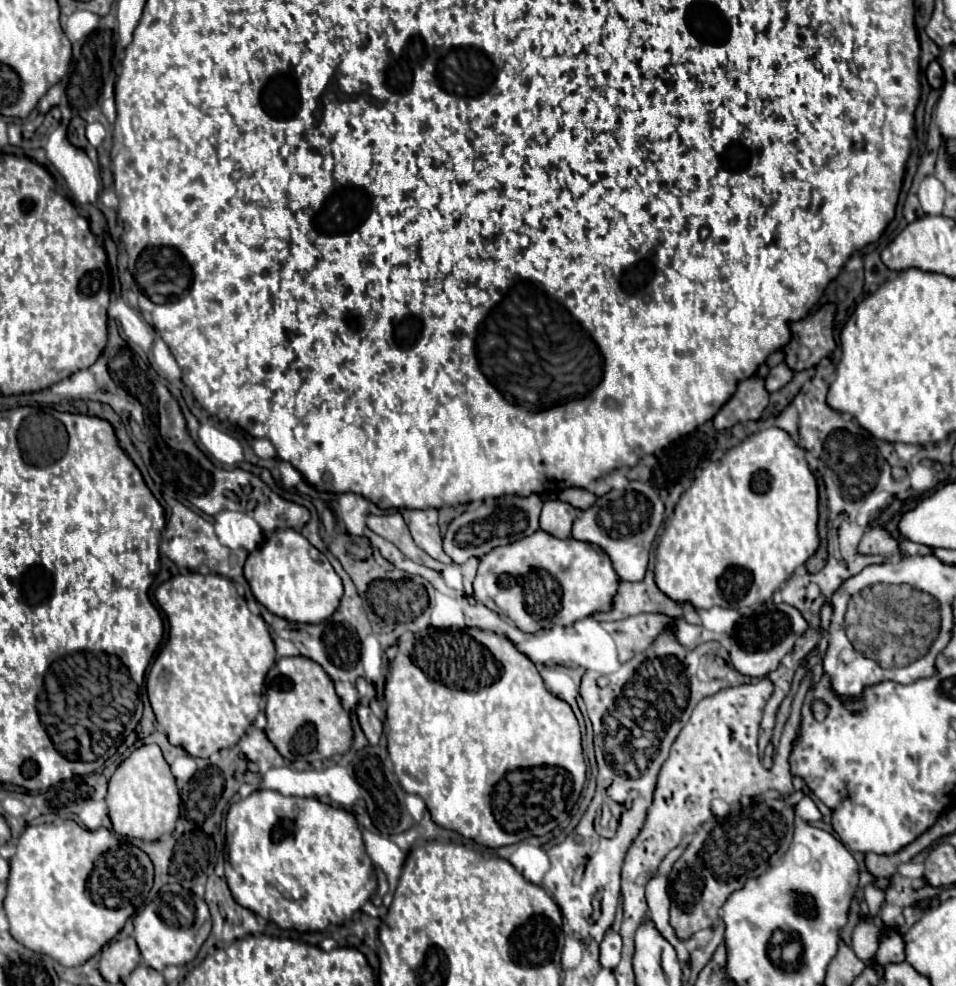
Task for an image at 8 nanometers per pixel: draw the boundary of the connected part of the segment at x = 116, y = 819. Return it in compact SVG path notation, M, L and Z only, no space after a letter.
M143 745L135 749L111 775L107 793L109 817L115 833L145 841L157 841L161 835L171 833L179 819L181 797L175 785L175 777L169 771L167 761L161 755L159 745Z

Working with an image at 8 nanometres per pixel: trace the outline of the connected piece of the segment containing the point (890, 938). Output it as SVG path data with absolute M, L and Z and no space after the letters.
M893 929L887 931L887 935L881 937L881 945L879 945L879 951L877 951L877 961L883 965L887 965L891 959L893 963L897 961L903 961L905 955L903 955L903 939L901 935L897 935Z

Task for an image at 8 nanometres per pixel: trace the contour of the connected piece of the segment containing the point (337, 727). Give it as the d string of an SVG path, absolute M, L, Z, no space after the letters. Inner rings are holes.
M281 657L265 677L267 737L287 761L317 761L347 753L353 741L349 713L341 707L329 675L307 657Z

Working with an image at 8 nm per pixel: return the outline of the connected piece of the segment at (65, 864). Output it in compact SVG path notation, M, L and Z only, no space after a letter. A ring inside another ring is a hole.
M75 821L27 827L17 843L17 853L9 861L11 875L7 881L5 913L13 939L35 953L53 957L65 967L83 965L101 951L101 947L109 943L135 913L131 905L121 909L95 905L85 891L95 859L113 845L117 845L117 841L107 829L87 831Z

